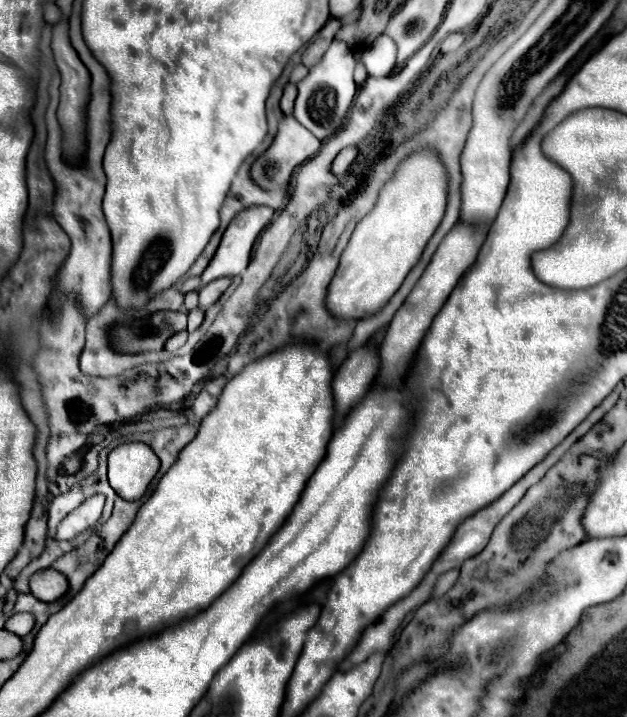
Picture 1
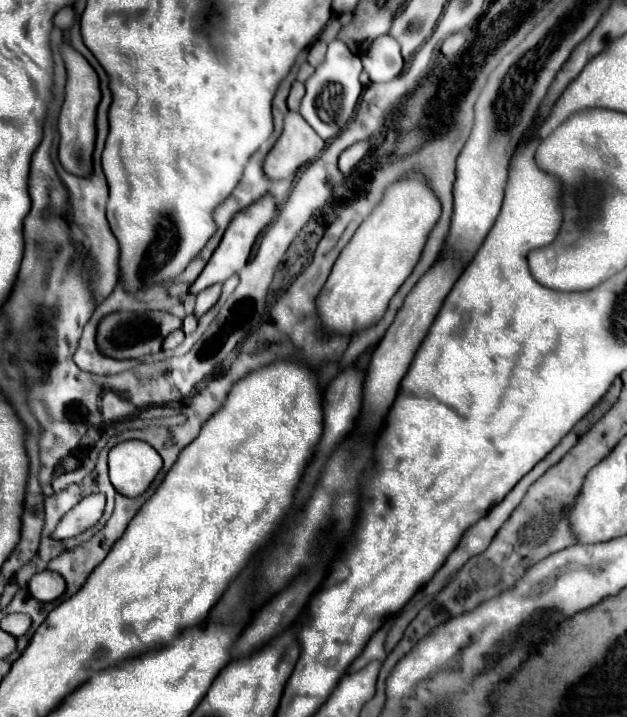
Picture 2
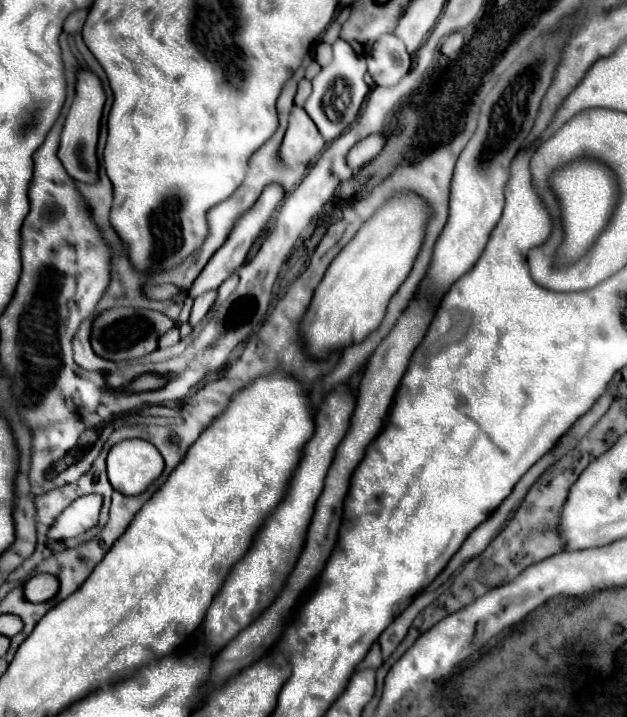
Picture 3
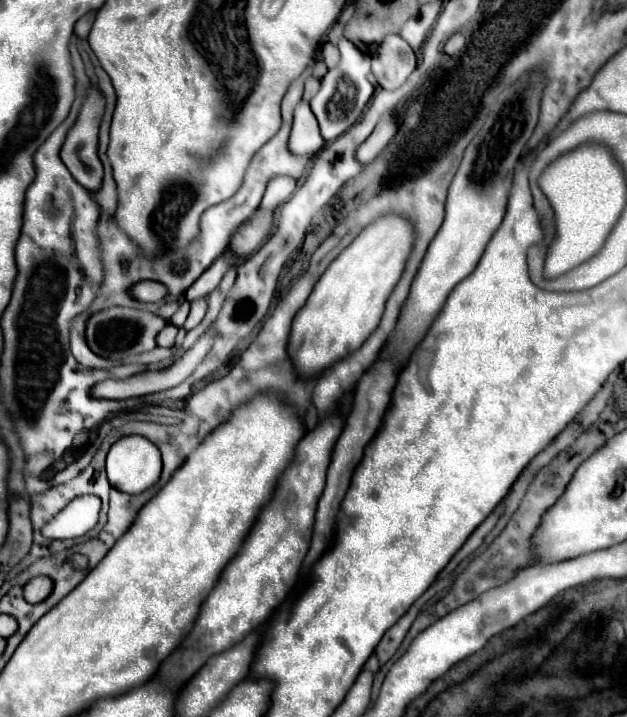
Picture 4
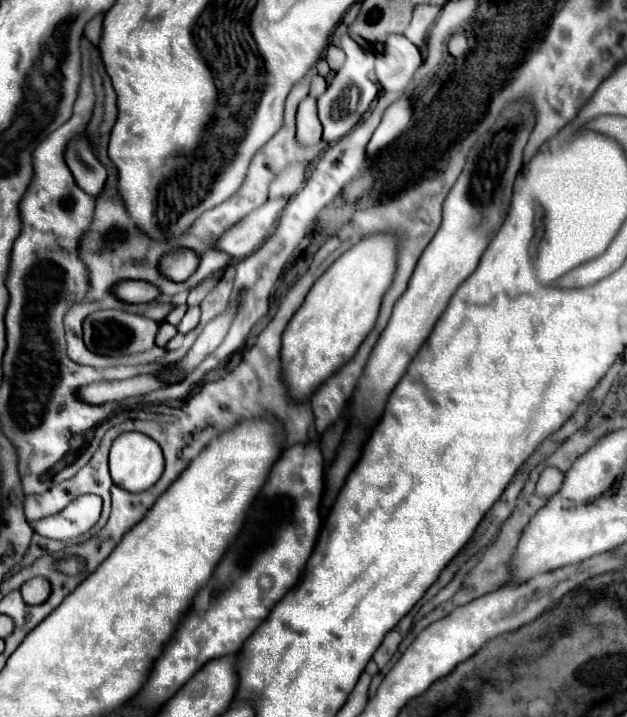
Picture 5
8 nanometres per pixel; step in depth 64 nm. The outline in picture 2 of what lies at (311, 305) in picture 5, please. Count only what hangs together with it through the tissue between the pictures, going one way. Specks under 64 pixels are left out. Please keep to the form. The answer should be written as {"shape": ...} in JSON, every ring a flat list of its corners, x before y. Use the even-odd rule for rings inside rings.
{"shape":[[420,172,406,174,386,188,380,204,358,226,352,240,338,256,318,296,318,314,326,332,352,336,384,316,390,298,398,292,406,276,410,276,414,264,418,264,418,256,440,218,440,210,436,192]]}

